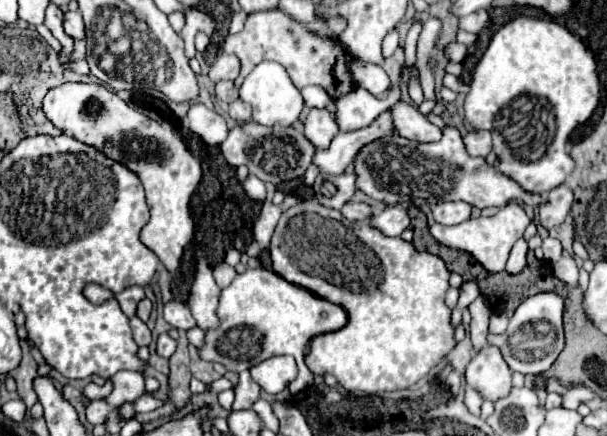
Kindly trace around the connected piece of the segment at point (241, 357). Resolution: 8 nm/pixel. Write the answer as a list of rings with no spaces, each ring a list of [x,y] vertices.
[[[247,268],[223,288],[217,316],[221,324],[217,330],[205,334],[205,346],[199,348],[199,354],[203,360],[221,362],[227,370],[237,374],[267,358],[283,354],[293,356],[303,370],[303,356],[309,340],[325,332],[335,332],[347,324],[347,314],[341,306],[319,298],[265,268]]]

